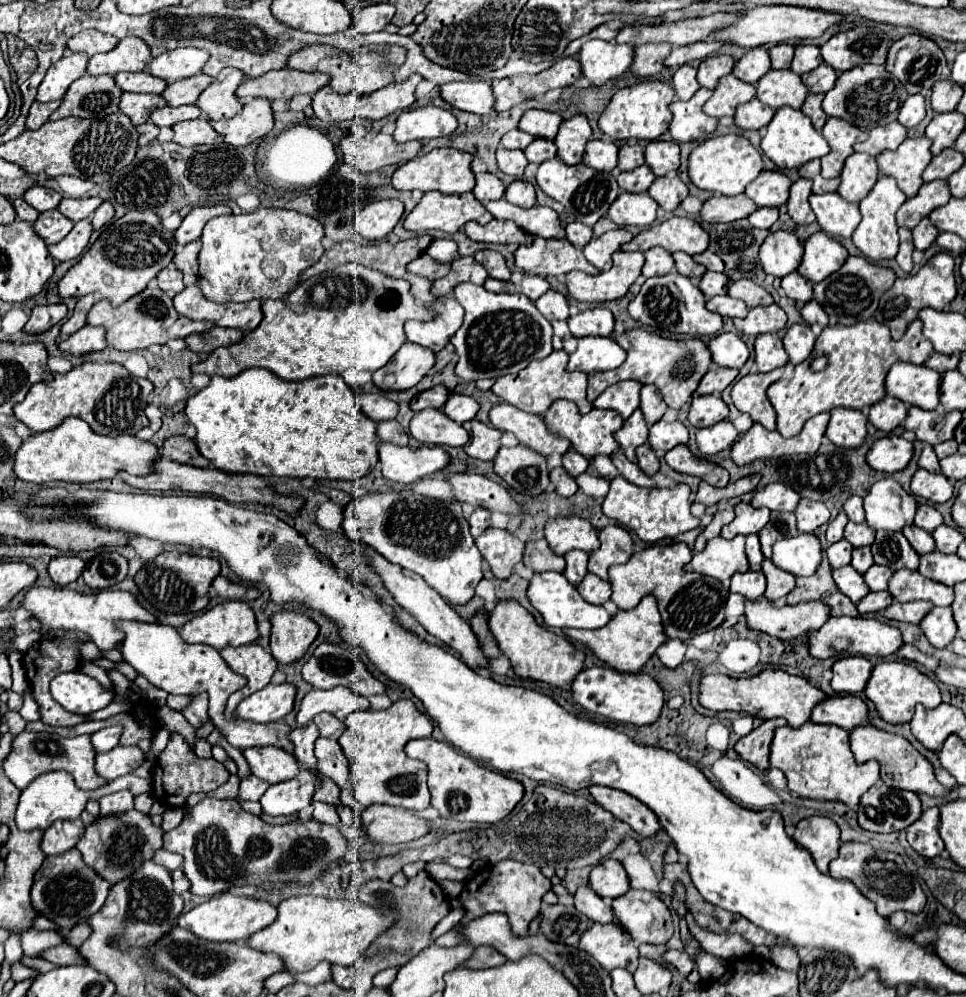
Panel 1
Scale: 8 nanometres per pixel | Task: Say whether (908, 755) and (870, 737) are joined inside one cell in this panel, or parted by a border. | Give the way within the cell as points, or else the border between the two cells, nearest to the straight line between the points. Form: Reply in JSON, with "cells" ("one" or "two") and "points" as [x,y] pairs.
{"cells":"one","points":[[892,753]]}

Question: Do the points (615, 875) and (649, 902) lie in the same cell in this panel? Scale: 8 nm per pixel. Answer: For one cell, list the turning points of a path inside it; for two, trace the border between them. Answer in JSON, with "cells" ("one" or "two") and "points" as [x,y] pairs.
{"cells":"two","points":[[610,900],[618,899],[618,896],[623,896],[628,890],[631,889]]}

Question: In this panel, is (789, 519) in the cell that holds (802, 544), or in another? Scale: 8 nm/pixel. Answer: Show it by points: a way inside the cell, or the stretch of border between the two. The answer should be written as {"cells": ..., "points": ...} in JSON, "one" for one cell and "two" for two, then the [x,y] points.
{"cells":"two","points":[[771,559],[775,543],[778,543],[780,540],[790,539],[791,537],[797,536],[799,533]]}

